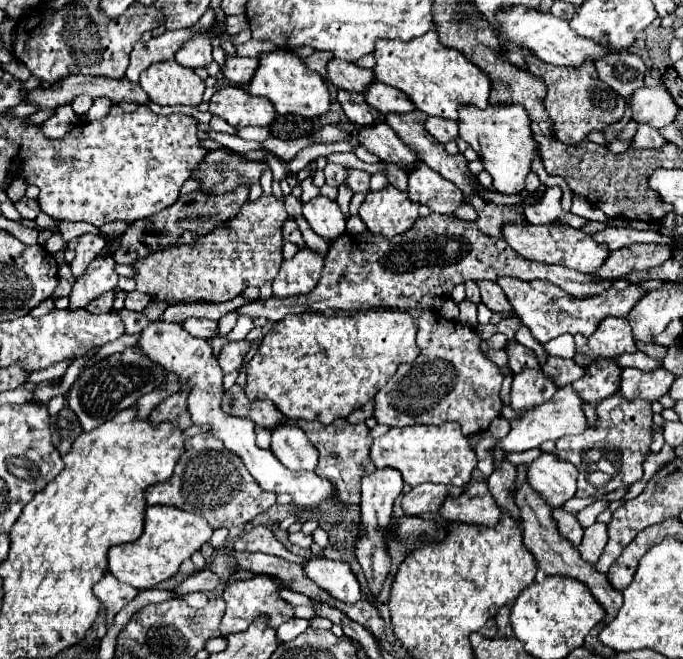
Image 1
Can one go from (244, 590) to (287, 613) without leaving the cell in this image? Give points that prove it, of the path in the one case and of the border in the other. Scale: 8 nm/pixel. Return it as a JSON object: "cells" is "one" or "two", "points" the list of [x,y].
{"cells":"one","points":[[265,607],[286,612]]}

